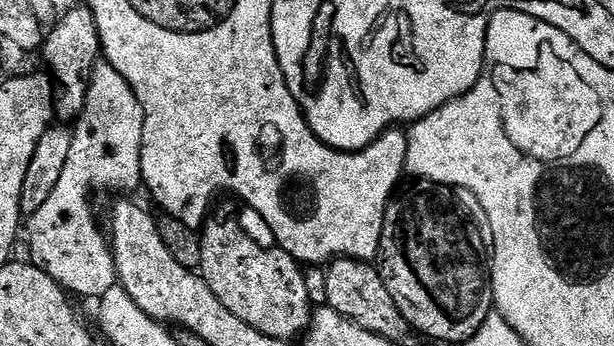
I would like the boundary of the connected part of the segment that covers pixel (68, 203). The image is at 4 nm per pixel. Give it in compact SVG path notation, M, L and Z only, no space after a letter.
M102 61L93 67L91 84L87 88L87 104L81 117L76 119L72 127L73 139L71 152L67 156L67 164L47 204L39 207L39 212L28 215L29 254L28 261L38 266L47 276L54 278L70 295L81 298L99 300L111 288L118 285L117 269L113 259L113 250L104 229L97 227L97 218L93 215L93 202L89 197L93 190L133 190L142 185L141 181L141 149L143 148L143 108L127 80L111 68L111 64Z

